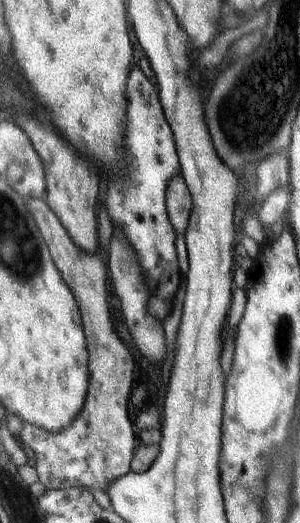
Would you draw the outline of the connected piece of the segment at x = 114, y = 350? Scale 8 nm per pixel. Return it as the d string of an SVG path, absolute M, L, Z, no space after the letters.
M25 199L25 205L49 248L53 263L77 302L87 342L89 389L81 412L75 416L73 424L67 424L67 428L63 428L61 432L49 432L35 424L22 422L22 430L16 437L30 453L32 460L35 460L34 468L46 489L84 487L105 490L111 482L130 472L130 463L136 448L128 410L135 366L130 350L127 350L127 346L117 338L113 330L105 298L107 250L109 238L113 234L108 209L105 202L99 204L101 252L87 254L79 246L75 246L73 238L46 202Z

